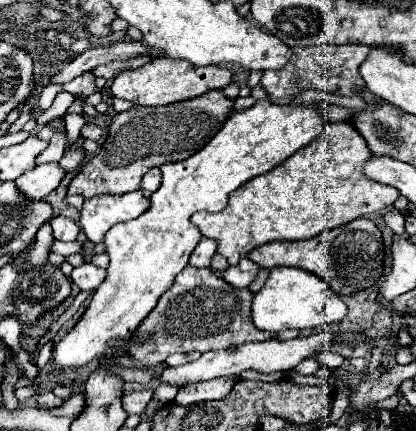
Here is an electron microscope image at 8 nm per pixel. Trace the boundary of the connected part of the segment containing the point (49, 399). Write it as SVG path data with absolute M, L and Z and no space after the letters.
M45 392L45 394L41 394L37 402L39 402L39 406L45 406L45 408L57 408L57 406L65 404L65 400L63 400L63 398L57 398L53 392Z

